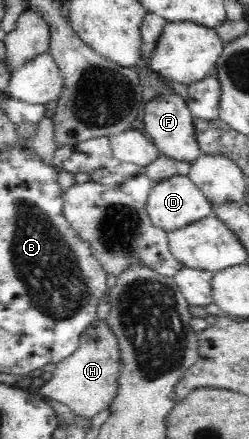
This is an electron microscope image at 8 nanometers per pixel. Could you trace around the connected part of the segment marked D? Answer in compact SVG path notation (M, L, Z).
M175 175L158 183L153 183L143 204L152 223L165 232L183 228L185 225L212 215L210 201L188 175Z

